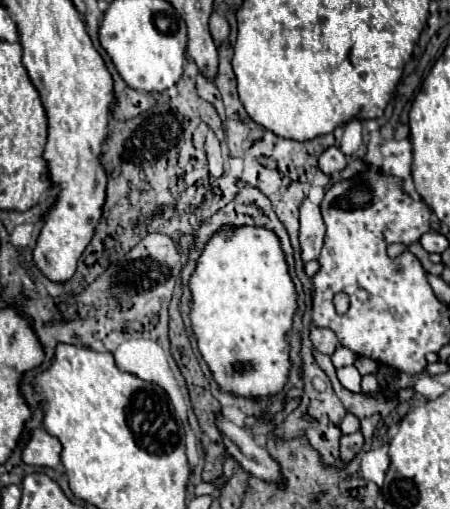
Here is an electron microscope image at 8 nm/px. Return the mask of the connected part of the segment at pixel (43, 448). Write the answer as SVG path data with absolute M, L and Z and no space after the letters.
M33 429L27 445L21 451L21 459L25 465L57 467L61 461L61 443L45 429Z

